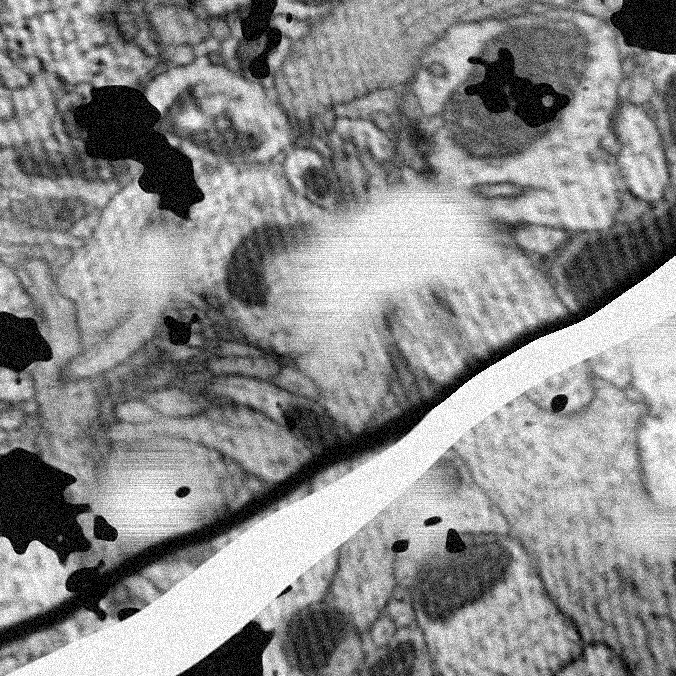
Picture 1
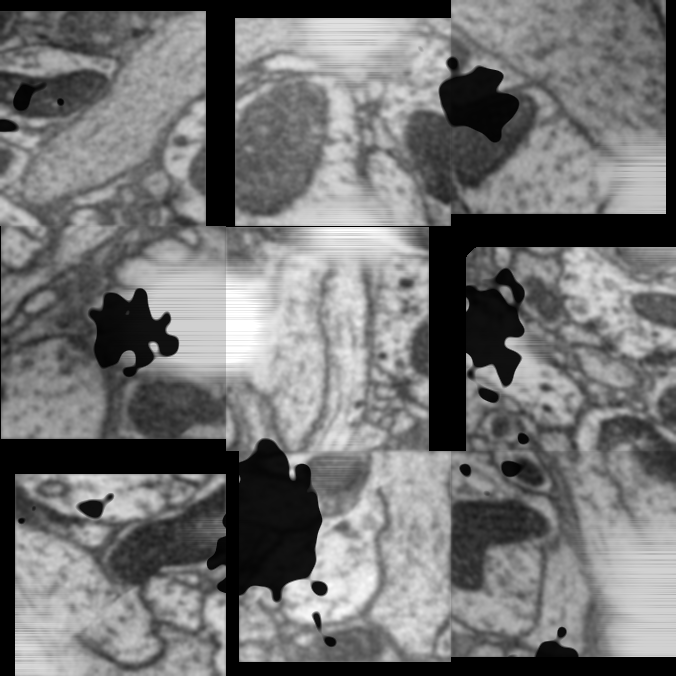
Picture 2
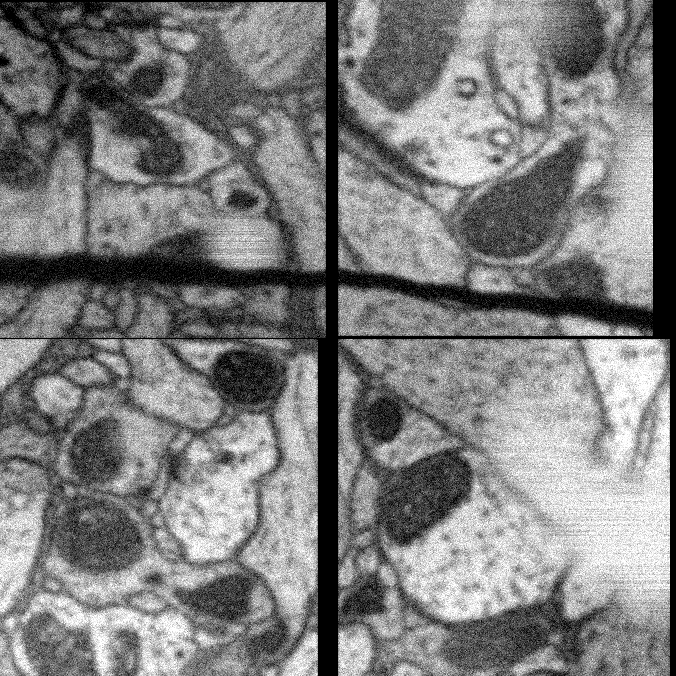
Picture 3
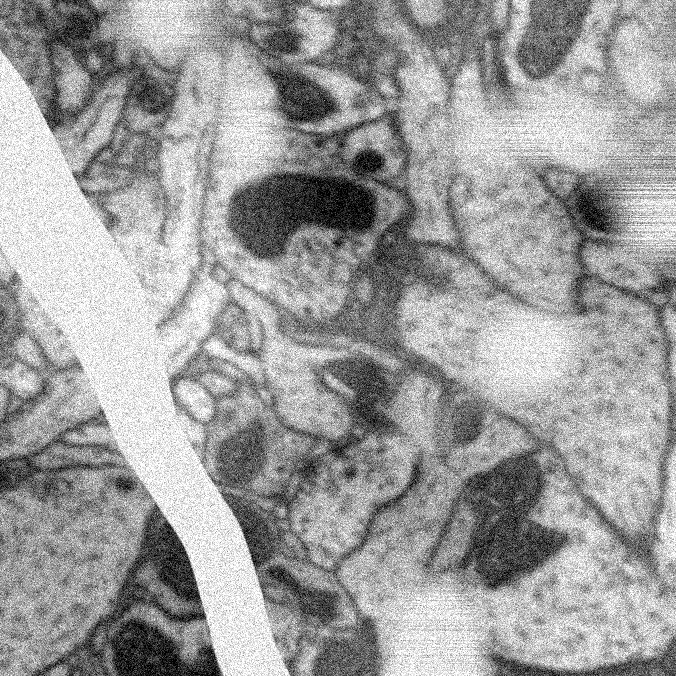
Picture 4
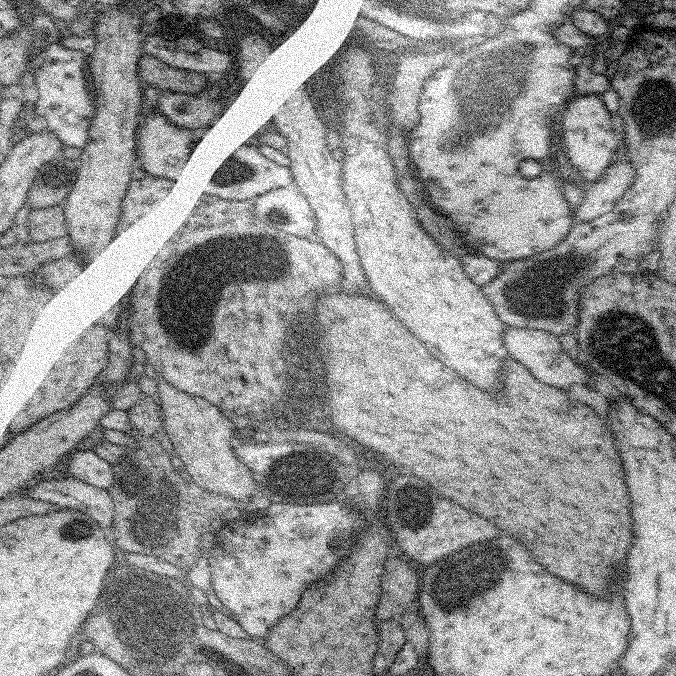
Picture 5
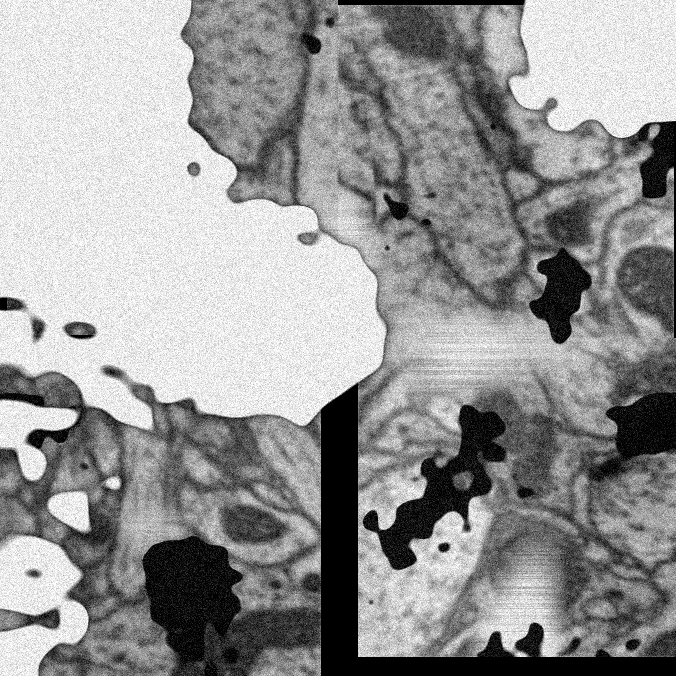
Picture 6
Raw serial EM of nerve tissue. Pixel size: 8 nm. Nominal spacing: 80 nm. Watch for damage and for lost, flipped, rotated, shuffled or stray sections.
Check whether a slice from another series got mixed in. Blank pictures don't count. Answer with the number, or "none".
none

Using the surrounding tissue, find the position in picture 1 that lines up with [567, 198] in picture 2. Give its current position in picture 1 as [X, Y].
[529, 656]

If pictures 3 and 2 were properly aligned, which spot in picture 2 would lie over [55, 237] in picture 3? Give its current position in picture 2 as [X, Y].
[342, 291]

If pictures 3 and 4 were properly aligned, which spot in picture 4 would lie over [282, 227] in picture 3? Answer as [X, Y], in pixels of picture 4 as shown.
[393, 198]

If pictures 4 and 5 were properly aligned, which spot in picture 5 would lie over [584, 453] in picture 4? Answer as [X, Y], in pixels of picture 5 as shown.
[549, 548]

